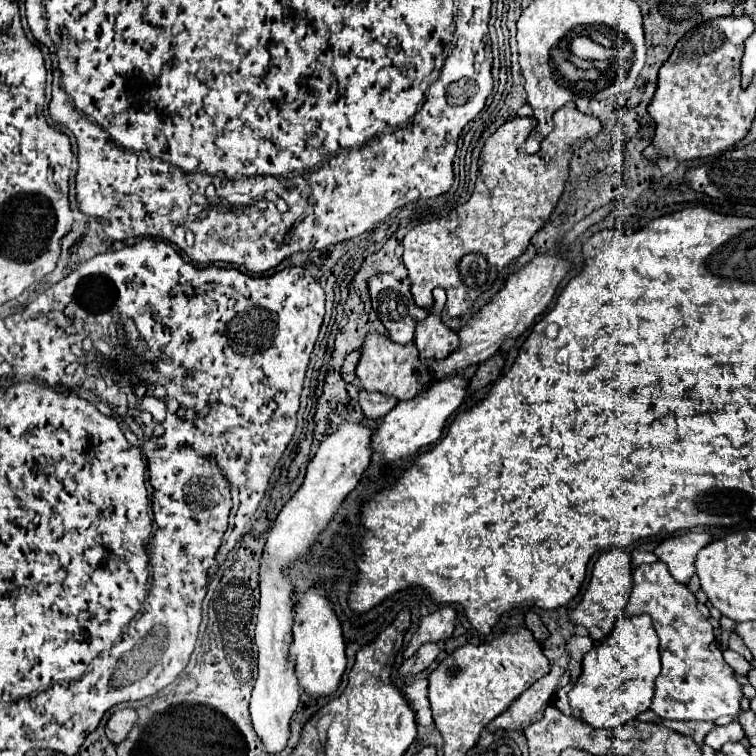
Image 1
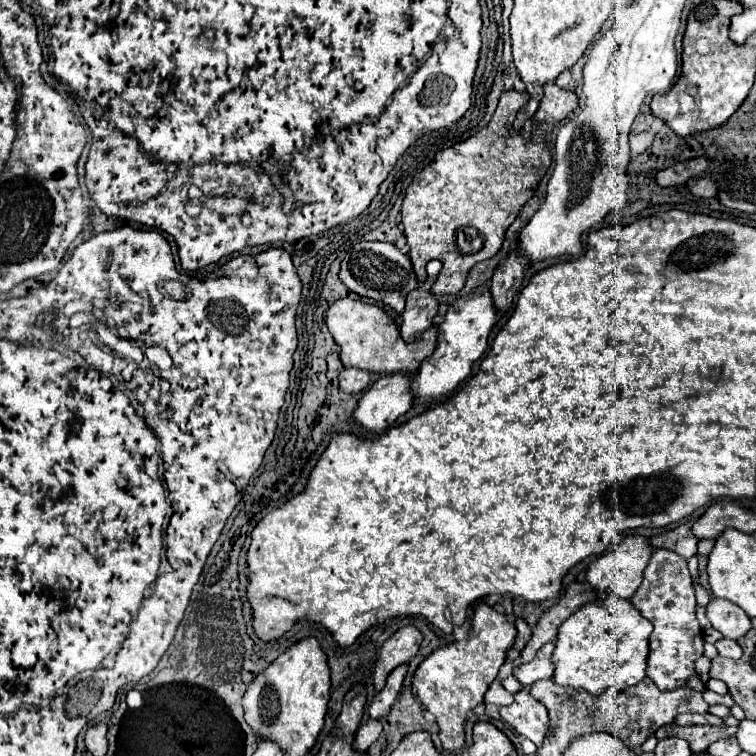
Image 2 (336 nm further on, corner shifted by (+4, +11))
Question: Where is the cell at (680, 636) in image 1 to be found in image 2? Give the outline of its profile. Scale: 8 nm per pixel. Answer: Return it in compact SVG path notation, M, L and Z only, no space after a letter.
M666 548L654 550L644 570L644 580L630 602L654 626L650 634L650 656L646 668L648 678L664 692L686 688L688 680L696 674L694 662L704 654L704 636L696 620L696 596L686 560Z

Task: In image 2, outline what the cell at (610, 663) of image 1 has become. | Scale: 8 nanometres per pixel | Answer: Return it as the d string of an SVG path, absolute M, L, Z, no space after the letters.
M610 596L608 600L596 600L576 614L572 614L558 630L556 648L552 654L552 662L556 666L554 684L568 686L574 690L584 690L592 696L604 694L608 688L626 690L646 678L646 658L648 658L648 640L650 640L652 624L630 604L630 600Z

